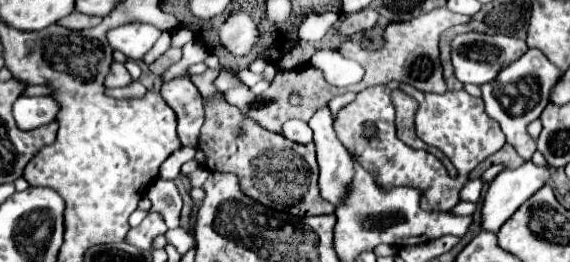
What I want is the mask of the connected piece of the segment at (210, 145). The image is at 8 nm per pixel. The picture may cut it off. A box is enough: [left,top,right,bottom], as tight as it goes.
[199,96,335,216]

